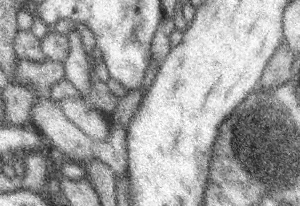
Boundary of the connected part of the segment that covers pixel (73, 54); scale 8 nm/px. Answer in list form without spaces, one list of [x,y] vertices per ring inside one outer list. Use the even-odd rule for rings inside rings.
[[[72,30],[66,34],[68,49],[66,57],[61,61],[63,65],[63,77],[74,87],[76,92],[80,92],[83,99],[86,99],[92,65],[90,55],[84,52],[80,34]]]

